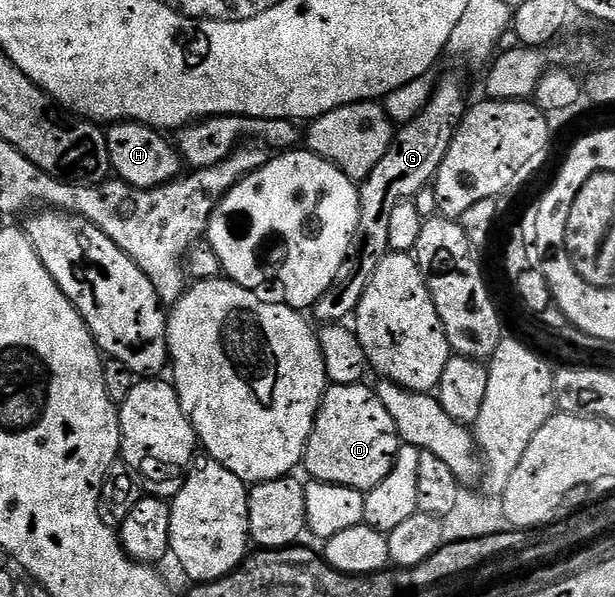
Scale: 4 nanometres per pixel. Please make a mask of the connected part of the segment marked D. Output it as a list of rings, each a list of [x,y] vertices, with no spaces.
[[[329,384],[304,448],[302,469],[311,480],[367,491],[378,487],[390,475],[401,444],[398,427],[394,427],[390,411],[382,407],[382,399],[378,399],[371,384]]]

